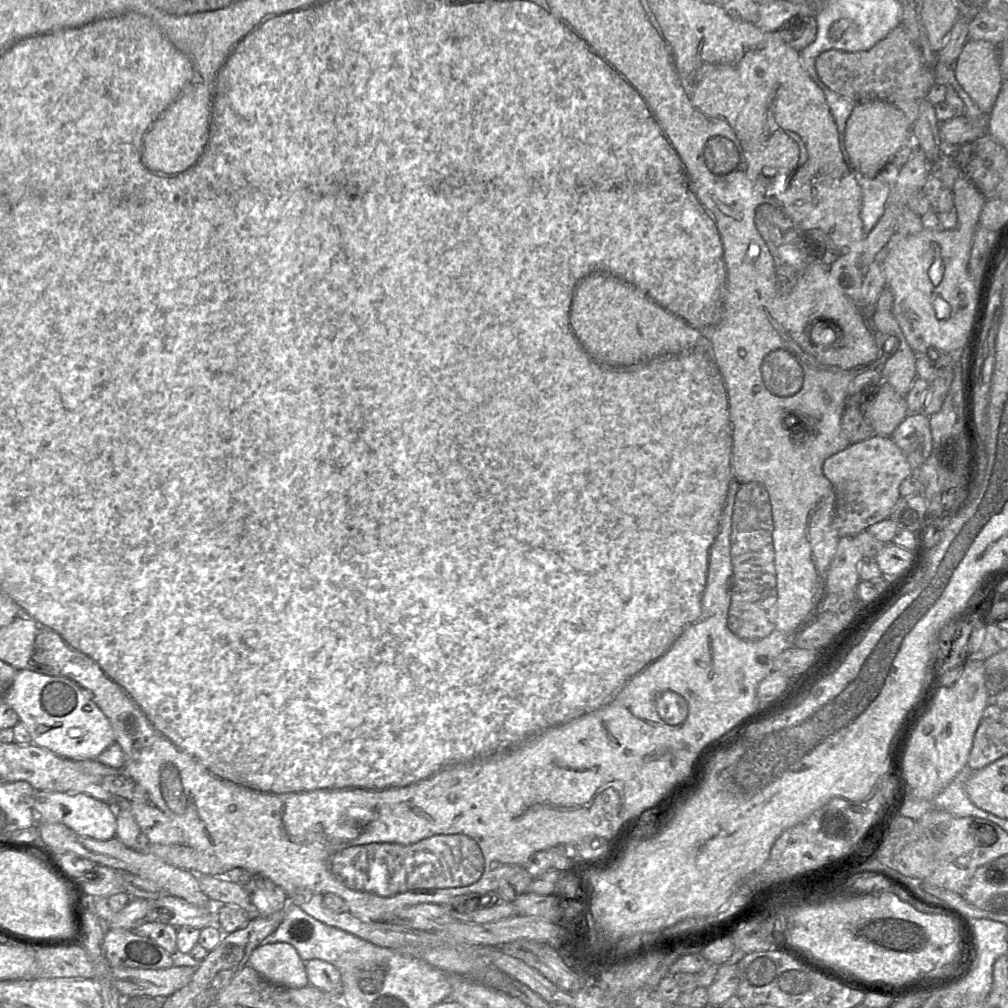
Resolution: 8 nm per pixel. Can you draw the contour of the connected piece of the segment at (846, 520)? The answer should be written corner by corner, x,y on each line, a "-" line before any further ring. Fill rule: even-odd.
878,434
851,443
845,450
830,456
822,470
836,494
832,525
839,537
854,537
889,518
900,499
900,484
912,475
909,462
892,438

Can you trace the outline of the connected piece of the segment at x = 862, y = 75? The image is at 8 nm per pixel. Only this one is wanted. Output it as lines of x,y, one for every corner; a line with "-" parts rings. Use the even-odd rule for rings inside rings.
901,25
869,50
824,51
816,58
815,67
821,81
833,92
852,100
855,104
871,100
888,102
904,113
911,126
917,120
922,100
936,82
935,71
926,65
920,50

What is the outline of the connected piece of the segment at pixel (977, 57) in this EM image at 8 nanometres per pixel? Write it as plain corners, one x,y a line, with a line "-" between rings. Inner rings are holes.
967,40
953,69
961,88
982,114
988,116
1002,85
999,45
984,40

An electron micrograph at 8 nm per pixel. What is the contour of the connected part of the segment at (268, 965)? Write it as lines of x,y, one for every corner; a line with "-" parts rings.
288,943
262,944
251,953
248,964
271,983
302,988
309,984
305,962

